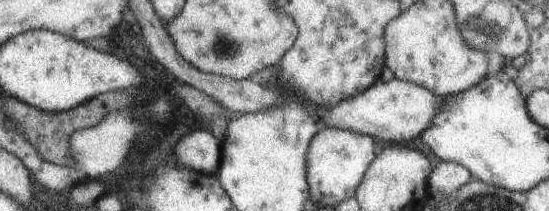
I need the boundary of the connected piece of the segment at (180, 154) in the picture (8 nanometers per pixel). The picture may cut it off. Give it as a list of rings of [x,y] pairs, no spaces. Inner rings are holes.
[[[195,130],[179,141],[172,157],[183,166],[189,166],[206,174],[222,169],[224,140],[217,139],[208,130]]]

